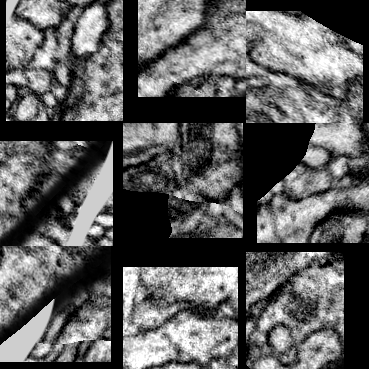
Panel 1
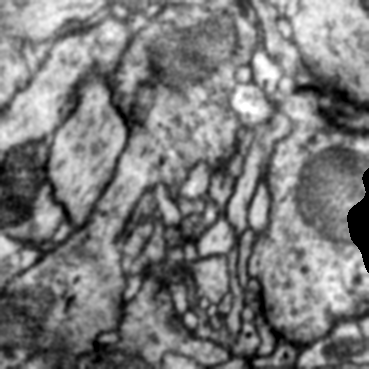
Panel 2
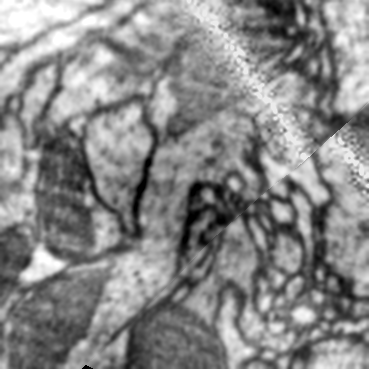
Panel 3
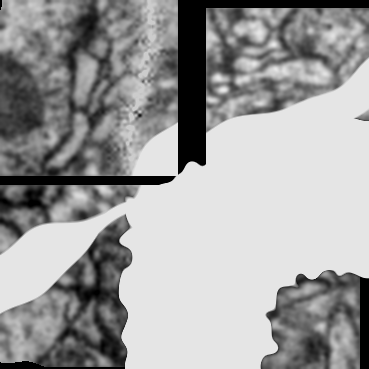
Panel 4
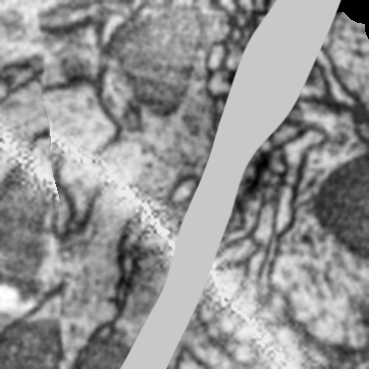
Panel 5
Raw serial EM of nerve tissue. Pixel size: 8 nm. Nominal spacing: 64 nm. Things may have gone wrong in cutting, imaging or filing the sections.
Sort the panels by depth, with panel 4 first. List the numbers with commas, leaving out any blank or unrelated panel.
4, 1, 2, 5, 3

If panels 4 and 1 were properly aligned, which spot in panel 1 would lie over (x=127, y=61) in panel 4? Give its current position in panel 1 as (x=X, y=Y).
(x=45, y=38)

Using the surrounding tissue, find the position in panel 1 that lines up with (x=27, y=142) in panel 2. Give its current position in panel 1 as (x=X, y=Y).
(x=349, y=223)

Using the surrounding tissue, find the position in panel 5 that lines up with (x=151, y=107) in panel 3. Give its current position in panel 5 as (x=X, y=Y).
(x=105, y=101)

